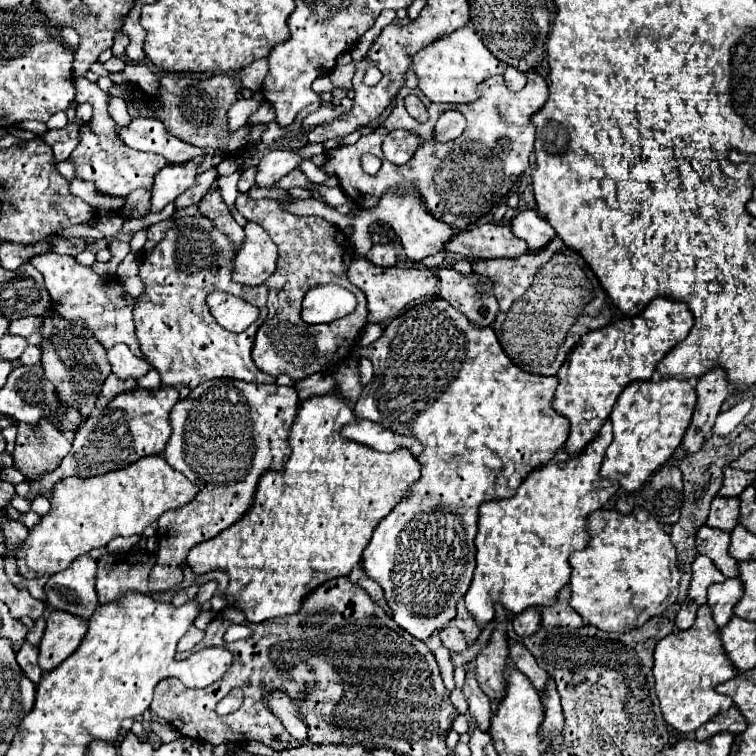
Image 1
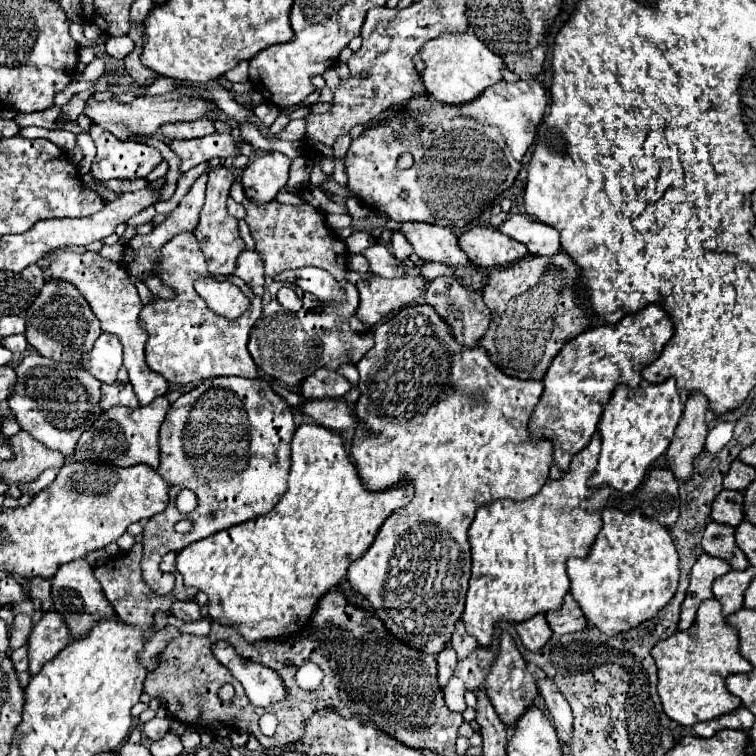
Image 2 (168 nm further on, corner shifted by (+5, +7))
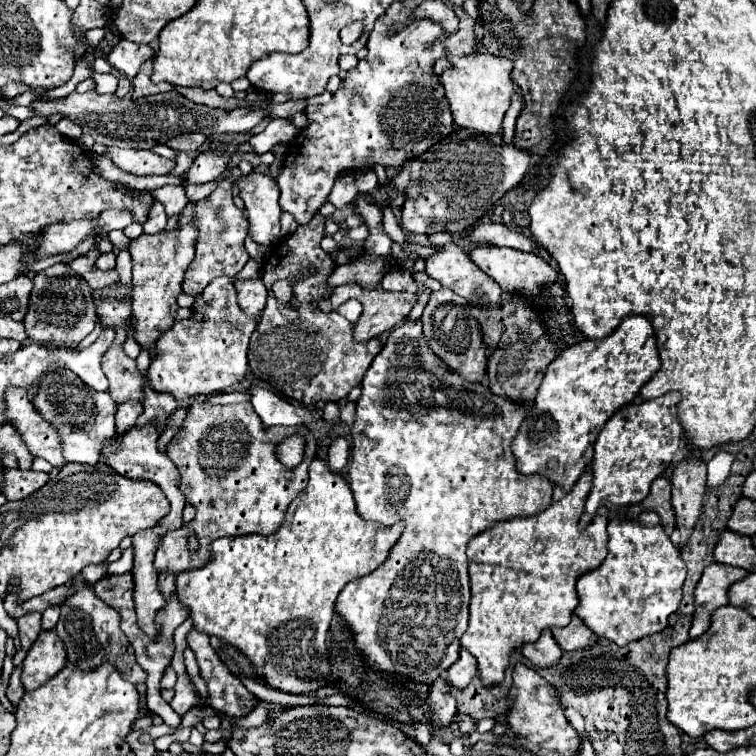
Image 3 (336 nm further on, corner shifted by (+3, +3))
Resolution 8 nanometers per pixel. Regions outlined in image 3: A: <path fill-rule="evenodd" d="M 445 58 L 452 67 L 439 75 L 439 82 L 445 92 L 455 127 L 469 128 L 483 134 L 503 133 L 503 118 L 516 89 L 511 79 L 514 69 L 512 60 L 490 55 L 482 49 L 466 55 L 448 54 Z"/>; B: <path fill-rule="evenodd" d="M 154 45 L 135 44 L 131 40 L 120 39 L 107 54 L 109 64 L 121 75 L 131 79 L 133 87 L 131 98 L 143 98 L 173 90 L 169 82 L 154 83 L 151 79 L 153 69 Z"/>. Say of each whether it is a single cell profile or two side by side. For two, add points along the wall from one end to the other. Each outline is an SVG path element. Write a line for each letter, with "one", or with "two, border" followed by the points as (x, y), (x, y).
A: one
B: two, border (152, 59), (146, 59), (131, 79)

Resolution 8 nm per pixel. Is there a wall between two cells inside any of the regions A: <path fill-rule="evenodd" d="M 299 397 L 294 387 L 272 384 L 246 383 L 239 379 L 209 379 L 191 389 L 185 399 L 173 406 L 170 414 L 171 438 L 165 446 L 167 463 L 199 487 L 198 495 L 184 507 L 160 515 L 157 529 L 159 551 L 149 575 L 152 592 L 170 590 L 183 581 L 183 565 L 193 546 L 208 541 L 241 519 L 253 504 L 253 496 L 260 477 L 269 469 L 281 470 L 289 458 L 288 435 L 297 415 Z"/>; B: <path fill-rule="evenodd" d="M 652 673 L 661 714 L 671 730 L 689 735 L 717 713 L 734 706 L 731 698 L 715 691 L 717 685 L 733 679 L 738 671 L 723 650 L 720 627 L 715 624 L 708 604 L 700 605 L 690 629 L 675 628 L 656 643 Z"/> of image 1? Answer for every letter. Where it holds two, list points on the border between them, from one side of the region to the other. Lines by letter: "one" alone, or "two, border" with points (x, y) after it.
A: one
B: one

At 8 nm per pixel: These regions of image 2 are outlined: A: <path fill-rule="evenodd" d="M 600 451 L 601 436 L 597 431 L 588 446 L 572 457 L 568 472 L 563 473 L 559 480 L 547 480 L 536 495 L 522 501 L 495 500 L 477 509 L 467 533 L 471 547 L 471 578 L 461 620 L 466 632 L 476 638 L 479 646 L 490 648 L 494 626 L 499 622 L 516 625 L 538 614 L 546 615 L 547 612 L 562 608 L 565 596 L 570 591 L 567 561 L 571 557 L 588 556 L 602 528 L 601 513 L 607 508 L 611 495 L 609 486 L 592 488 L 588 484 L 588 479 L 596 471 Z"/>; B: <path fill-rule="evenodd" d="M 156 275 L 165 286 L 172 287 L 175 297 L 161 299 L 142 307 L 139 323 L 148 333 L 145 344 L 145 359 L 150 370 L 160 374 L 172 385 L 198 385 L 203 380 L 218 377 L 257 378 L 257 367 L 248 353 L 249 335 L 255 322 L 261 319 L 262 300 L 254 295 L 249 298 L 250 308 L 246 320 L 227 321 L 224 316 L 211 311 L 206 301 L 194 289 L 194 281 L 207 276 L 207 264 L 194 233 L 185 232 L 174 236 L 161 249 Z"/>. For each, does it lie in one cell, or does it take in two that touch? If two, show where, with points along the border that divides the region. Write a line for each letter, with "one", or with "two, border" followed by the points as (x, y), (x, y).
A: one
B: one

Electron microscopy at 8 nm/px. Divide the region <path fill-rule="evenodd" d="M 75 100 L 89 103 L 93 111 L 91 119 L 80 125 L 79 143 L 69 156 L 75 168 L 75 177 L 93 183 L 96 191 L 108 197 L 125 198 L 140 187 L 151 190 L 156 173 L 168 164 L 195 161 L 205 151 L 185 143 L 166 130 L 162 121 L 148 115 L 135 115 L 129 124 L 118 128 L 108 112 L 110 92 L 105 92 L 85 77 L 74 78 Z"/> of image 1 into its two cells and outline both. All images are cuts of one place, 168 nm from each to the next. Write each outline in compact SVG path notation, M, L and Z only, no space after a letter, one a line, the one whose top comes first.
M85 77L74 78L75 100L89 103L93 111L91 119L80 125L79 143L69 156L75 168L75 177L93 183L96 191L108 197L125 198L140 187L151 190L156 173L167 164L165 158L157 153L133 150L125 145L118 135L118 127L108 112L110 92L105 92Z
M135 115L129 124L118 128L120 139L133 150L157 153L167 164L183 164L195 161L205 151L185 143L166 130L162 121L148 115Z

